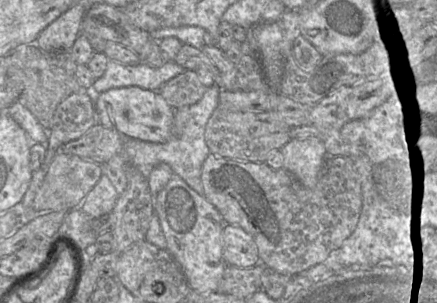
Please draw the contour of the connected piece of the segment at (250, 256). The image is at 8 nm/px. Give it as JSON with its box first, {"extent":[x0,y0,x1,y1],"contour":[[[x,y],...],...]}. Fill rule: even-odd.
{"extent":[223,224,260,268],"contour":[[[226,224],[223,230],[223,255],[228,266],[250,268],[260,263],[253,238],[239,226]]]}

